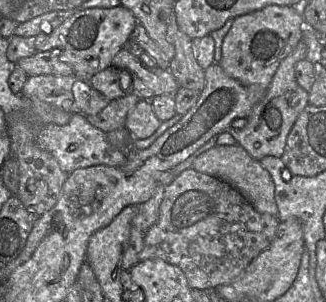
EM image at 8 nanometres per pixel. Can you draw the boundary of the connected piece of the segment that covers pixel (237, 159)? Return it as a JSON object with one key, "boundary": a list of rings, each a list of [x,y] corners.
{"boundary":[[[216,145],[201,154],[193,163],[192,169],[214,176],[240,192],[240,194],[260,213],[278,218],[275,201],[275,185],[270,173],[261,166],[260,161],[252,158],[239,145]]]}

